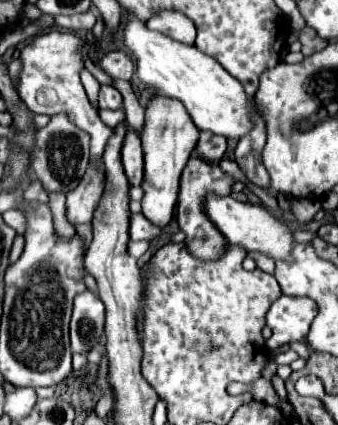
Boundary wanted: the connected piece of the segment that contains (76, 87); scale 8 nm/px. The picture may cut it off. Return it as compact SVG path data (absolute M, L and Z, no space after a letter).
M46 31L42 35L36 35L24 49L22 49L22 73L20 73L20 97L26 103L26 107L32 113L44 113L44 115L56 115L56 113L68 113L80 129L90 133L90 159L102 159L104 145L108 137L112 135L112 129L106 127L98 111L90 105L86 91L80 81L80 71L84 69L84 49L86 41L78 33L70 31Z

